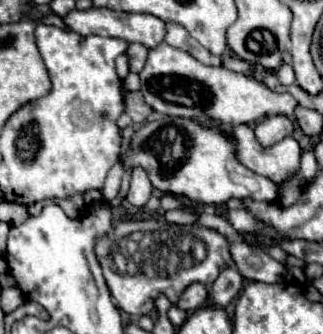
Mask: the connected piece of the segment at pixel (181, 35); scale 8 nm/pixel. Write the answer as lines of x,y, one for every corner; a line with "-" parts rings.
166,21
166,37
164,41
172,47
178,47
178,49
186,49
188,53
192,53
198,61
206,63
206,65
220,65
220,57
212,55
208,49
204,49
186,29
182,29
182,25
178,23
172,23
172,21

